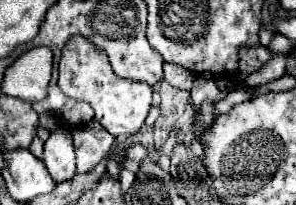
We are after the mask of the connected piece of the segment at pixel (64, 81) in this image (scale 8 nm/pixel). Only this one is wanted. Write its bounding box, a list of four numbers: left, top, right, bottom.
[59,35,153,137]

